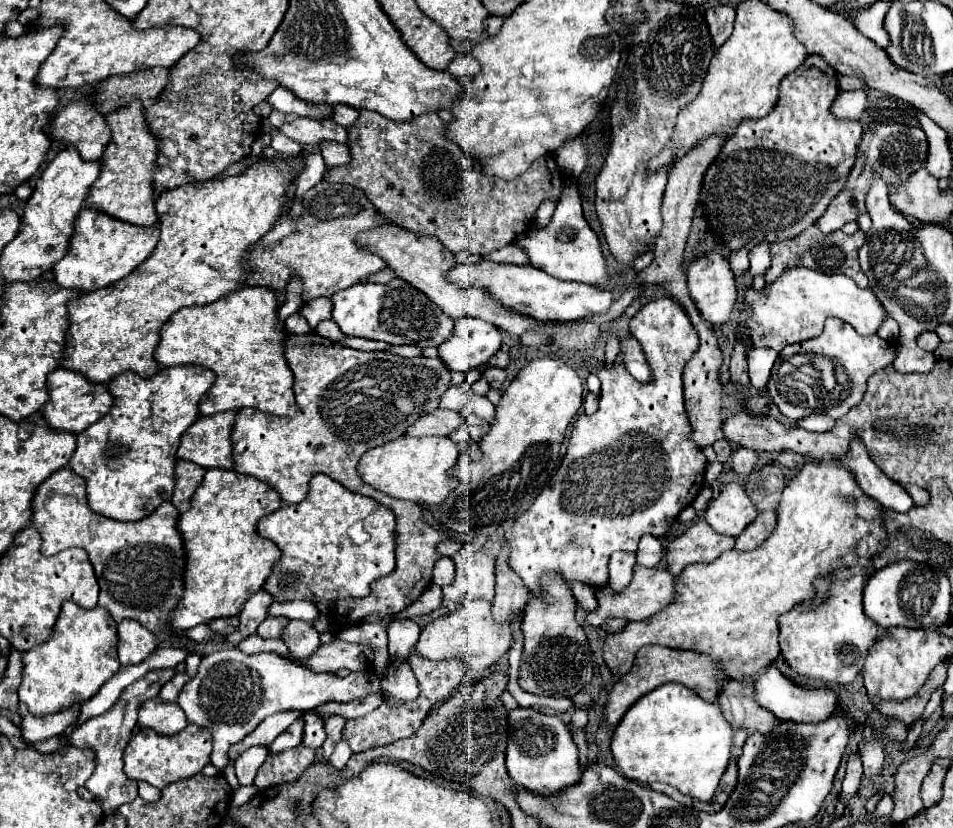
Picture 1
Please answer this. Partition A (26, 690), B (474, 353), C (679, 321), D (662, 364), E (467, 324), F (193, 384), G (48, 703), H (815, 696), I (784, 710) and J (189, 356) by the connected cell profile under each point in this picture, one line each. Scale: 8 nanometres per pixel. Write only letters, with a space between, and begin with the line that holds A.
A G
B E
C D
F
H I
J

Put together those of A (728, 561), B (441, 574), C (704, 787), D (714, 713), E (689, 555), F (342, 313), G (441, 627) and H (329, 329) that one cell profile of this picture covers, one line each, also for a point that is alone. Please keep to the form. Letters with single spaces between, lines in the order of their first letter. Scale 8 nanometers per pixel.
A
B
C D
E
F
G
H

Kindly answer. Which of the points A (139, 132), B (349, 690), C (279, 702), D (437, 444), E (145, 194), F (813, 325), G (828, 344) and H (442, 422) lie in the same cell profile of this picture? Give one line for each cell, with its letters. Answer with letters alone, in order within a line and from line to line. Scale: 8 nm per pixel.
A E
B C
D
F
G
H

